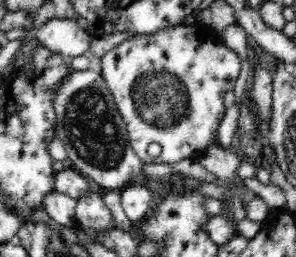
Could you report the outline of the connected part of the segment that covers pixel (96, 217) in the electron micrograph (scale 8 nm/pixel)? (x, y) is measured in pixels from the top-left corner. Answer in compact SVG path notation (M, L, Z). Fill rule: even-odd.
M87 192L83 197L77 199L76 222L82 224L87 229L103 231L116 228L107 204L101 193Z

